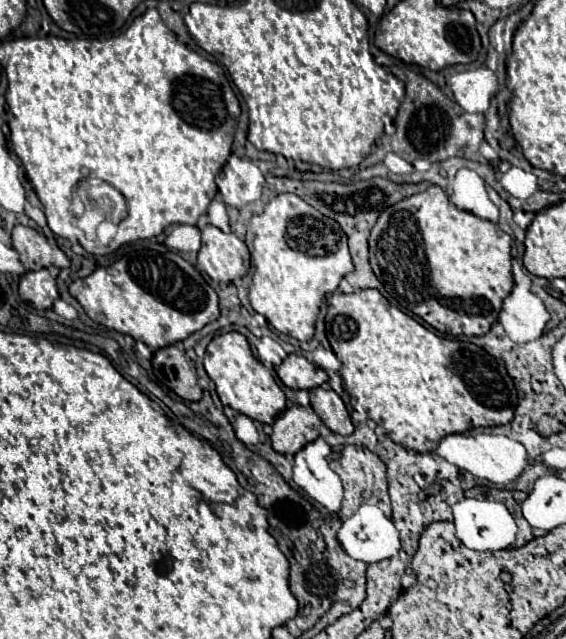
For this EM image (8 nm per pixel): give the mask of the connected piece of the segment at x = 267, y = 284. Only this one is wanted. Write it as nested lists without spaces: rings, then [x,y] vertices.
[[[295,194],[275,196],[265,206],[263,214],[251,218],[249,230],[253,230],[251,260],[255,264],[253,284],[249,288],[249,302],[251,302],[253,310],[257,314],[265,316],[267,322],[277,332],[289,334],[301,342],[311,340],[313,332],[315,332],[315,320],[317,320],[317,314],[319,314],[319,308],[321,308],[325,296],[331,294],[333,290],[337,290],[341,278],[353,270],[345,232],[341,230],[341,226],[335,220],[319,214],[319,210],[315,210],[313,206],[303,202]]]

